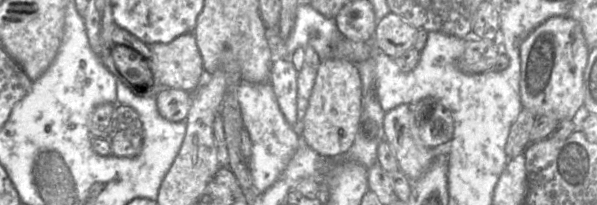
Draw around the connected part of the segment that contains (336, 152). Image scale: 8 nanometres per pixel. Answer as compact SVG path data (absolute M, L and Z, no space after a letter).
M342 58L321 61L302 123L303 141L323 158L341 158L360 130L362 81L356 64Z

